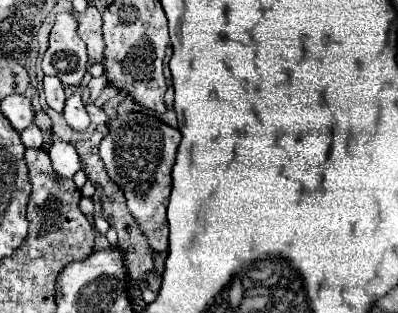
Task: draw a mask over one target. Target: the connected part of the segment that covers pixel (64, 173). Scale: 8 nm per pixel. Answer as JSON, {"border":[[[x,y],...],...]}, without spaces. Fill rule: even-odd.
{"border":[[[64,141],[52,143],[48,149],[48,155],[50,155],[54,171],[60,177],[72,177],[80,169],[80,157],[78,157],[74,145],[70,145],[70,143],[64,143]]]}

